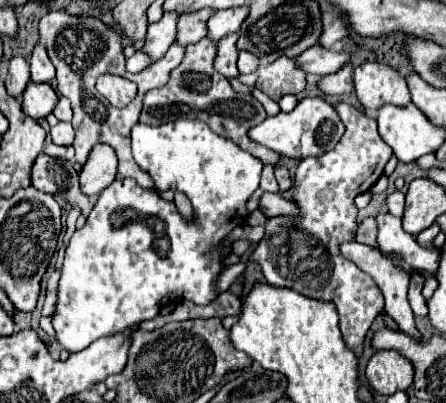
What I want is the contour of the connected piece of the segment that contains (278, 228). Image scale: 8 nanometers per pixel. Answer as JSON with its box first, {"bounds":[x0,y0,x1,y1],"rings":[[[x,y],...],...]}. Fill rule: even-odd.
{"bounds":[251,103,393,357],"rings":[[[337,103],[335,109],[345,125],[341,141],[335,149],[319,157],[307,157],[299,163],[291,189],[283,191],[281,197],[293,201],[301,213],[297,217],[267,219],[265,235],[255,245],[251,261],[261,267],[267,283],[271,285],[289,287],[305,297],[335,303],[343,341],[355,357],[359,357],[363,353],[365,335],[383,307],[383,295],[369,275],[341,255],[339,247],[355,241],[357,207],[353,199],[377,183],[393,153],[391,147],[379,137],[375,119],[347,103]]]}

